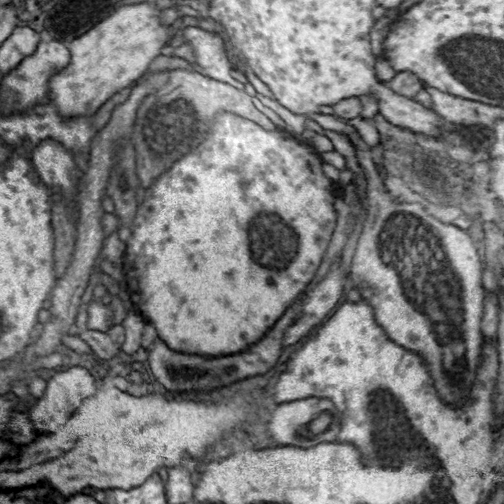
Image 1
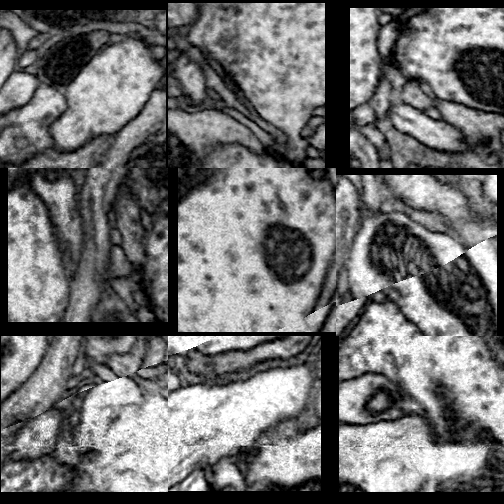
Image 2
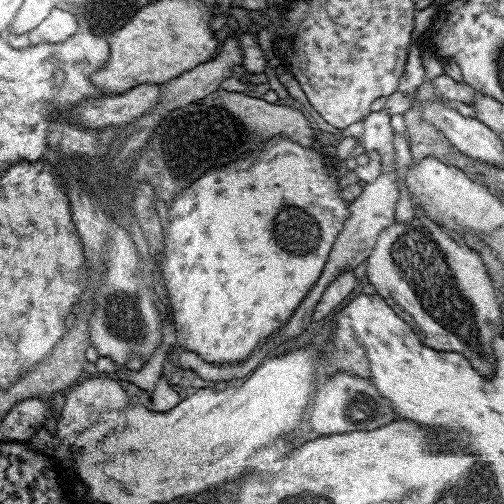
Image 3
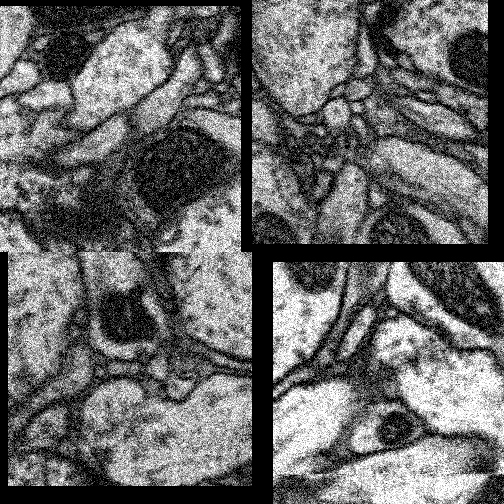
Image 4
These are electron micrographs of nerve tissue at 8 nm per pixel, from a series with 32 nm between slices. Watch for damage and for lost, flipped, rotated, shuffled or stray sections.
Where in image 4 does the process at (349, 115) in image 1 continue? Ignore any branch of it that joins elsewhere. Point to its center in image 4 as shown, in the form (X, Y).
(357, 89)

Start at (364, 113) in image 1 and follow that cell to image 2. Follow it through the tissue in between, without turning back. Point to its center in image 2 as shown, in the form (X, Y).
(381, 101)

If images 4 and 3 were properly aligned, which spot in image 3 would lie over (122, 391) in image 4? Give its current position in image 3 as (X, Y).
(109, 394)

